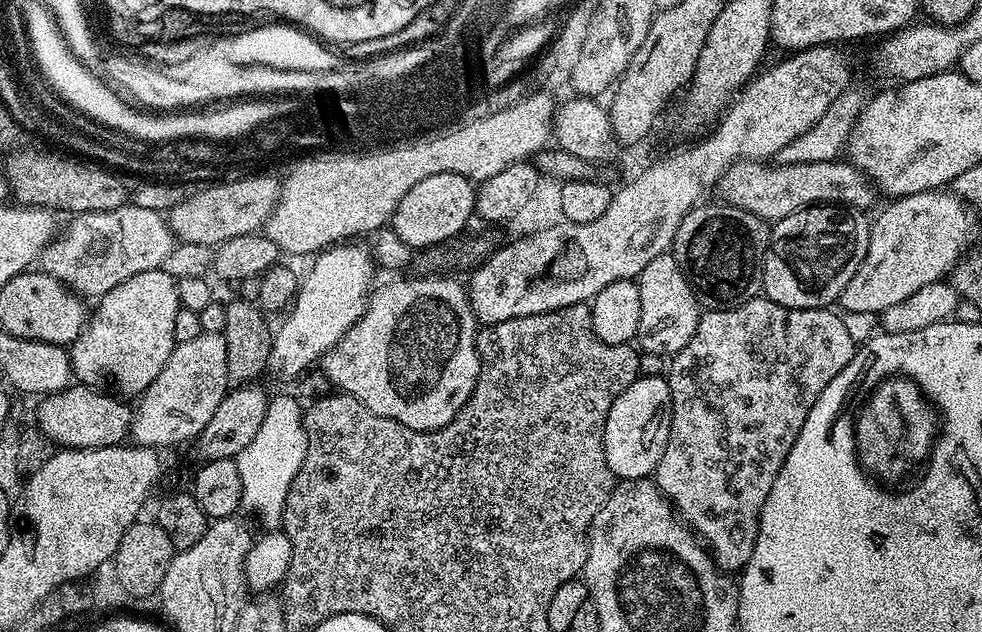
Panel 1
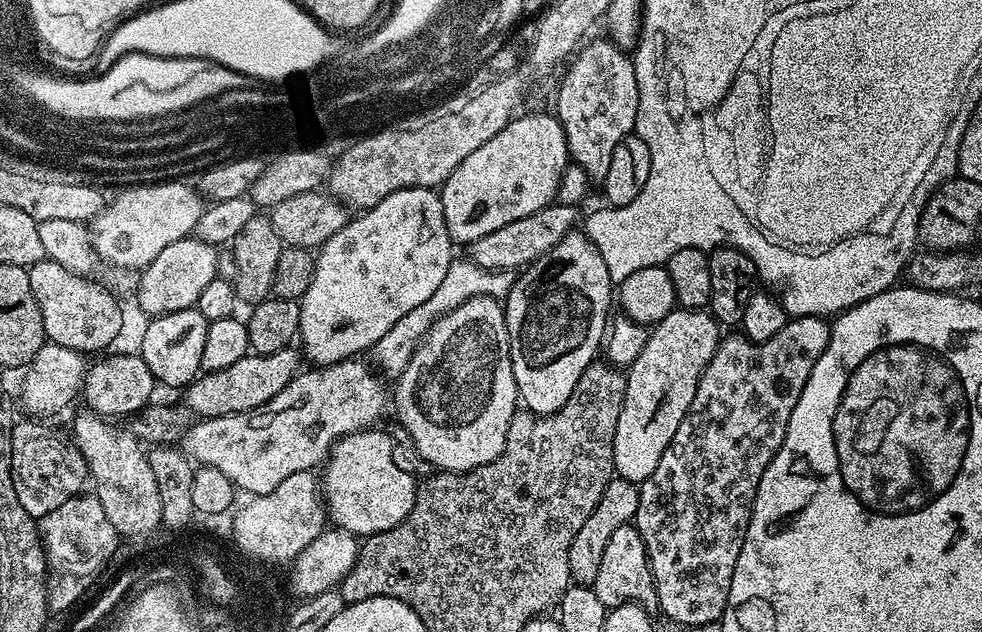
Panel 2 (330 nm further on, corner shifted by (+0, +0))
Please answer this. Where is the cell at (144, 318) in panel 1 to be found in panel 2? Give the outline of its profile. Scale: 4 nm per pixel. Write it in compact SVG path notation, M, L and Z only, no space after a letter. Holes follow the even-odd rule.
M185 238L178 242L170 242L154 262L150 262L139 273L140 285L136 288L136 300L145 312L145 317L151 318L170 314L174 310L195 308L198 294L212 280L216 274L217 249L199 238Z

